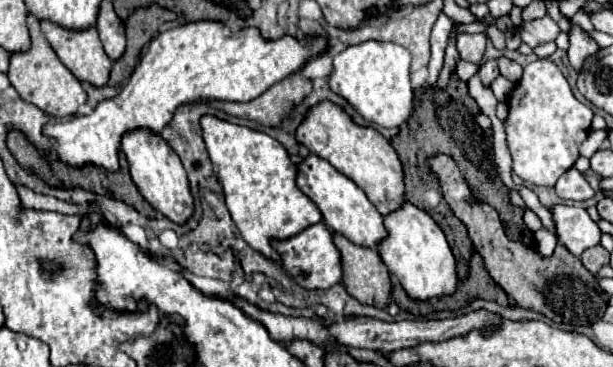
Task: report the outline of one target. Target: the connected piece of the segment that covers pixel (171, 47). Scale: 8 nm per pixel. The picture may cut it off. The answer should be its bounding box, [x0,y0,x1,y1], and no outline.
[43,21,327,171]

